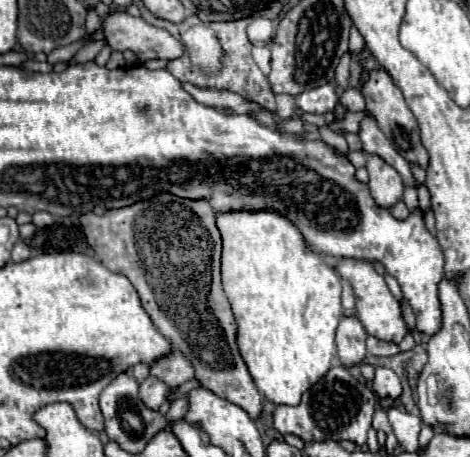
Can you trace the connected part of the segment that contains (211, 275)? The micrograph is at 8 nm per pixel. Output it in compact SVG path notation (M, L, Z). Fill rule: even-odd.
M159 194L149 202L137 202L121 210L107 210L103 216L89 212L79 216L79 220L89 246L97 254L97 260L103 262L109 270L125 274L133 282L155 326L193 364L201 386L219 398L241 406L251 414L253 420L257 420L263 408L263 398L257 392L255 382L237 348L237 324L221 288L221 234L215 226L215 212L211 204L173 198L173 194Z

